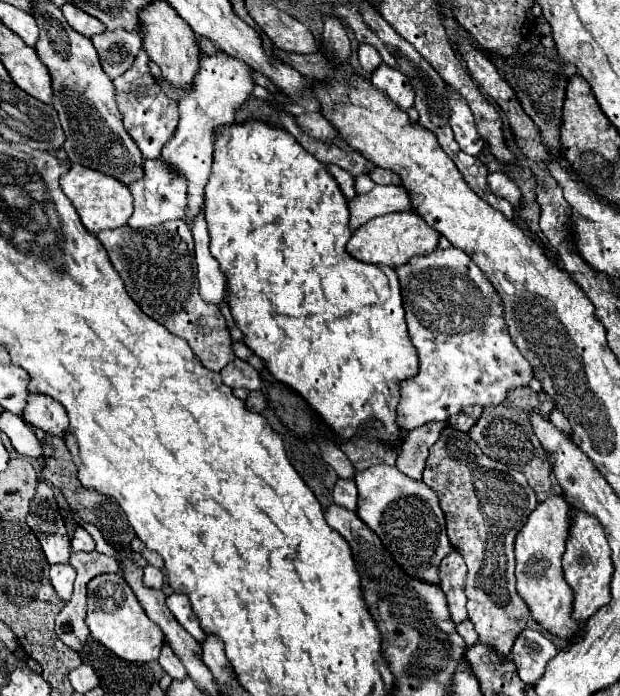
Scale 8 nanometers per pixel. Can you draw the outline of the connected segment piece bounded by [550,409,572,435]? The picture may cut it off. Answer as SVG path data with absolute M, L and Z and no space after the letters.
M554 409L552 411L552 417L550 417L550 421L554 423L554 427L558 427L564 435L570 435L572 433L572 429L570 429L570 423L568 423L568 419L558 411L558 409Z

